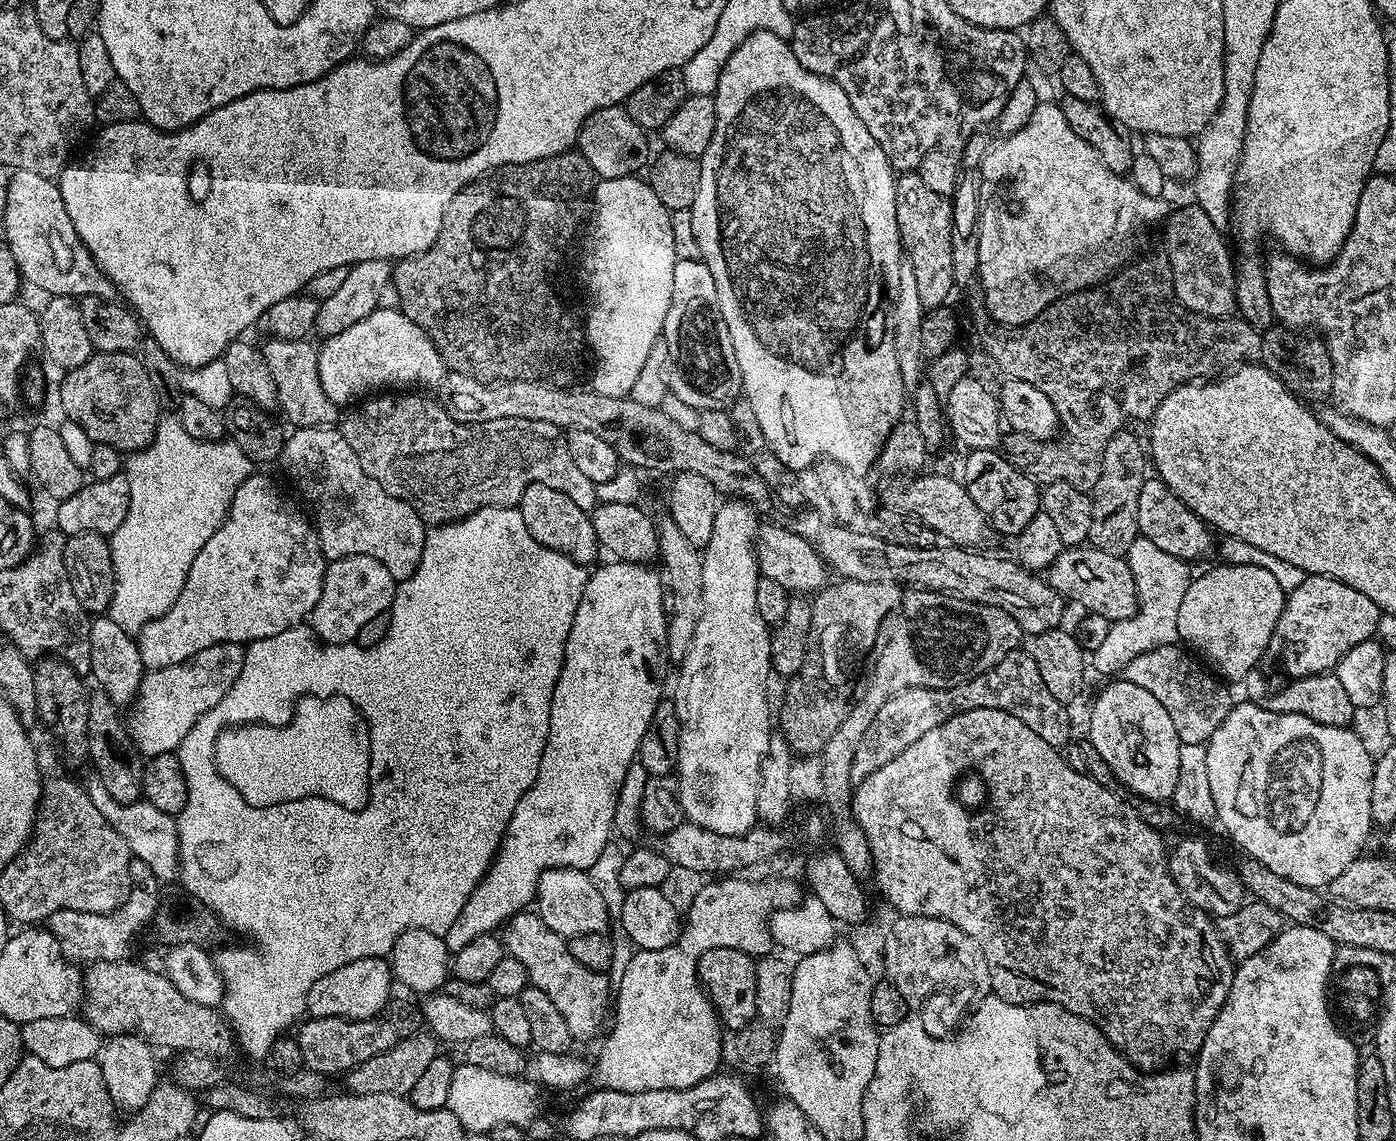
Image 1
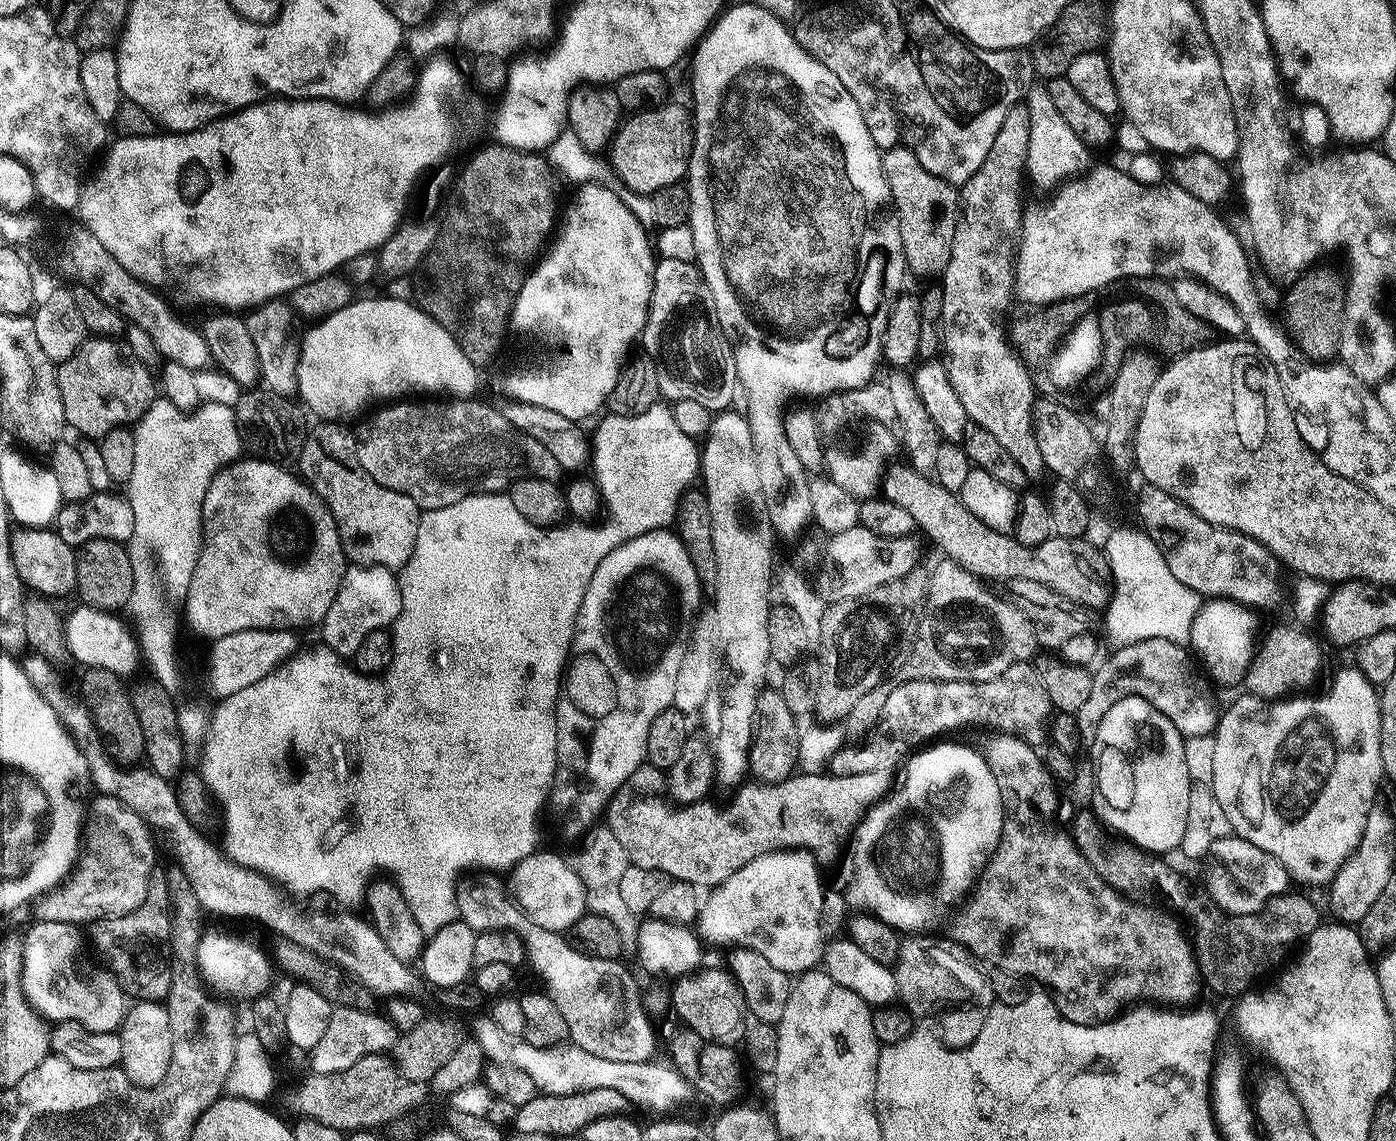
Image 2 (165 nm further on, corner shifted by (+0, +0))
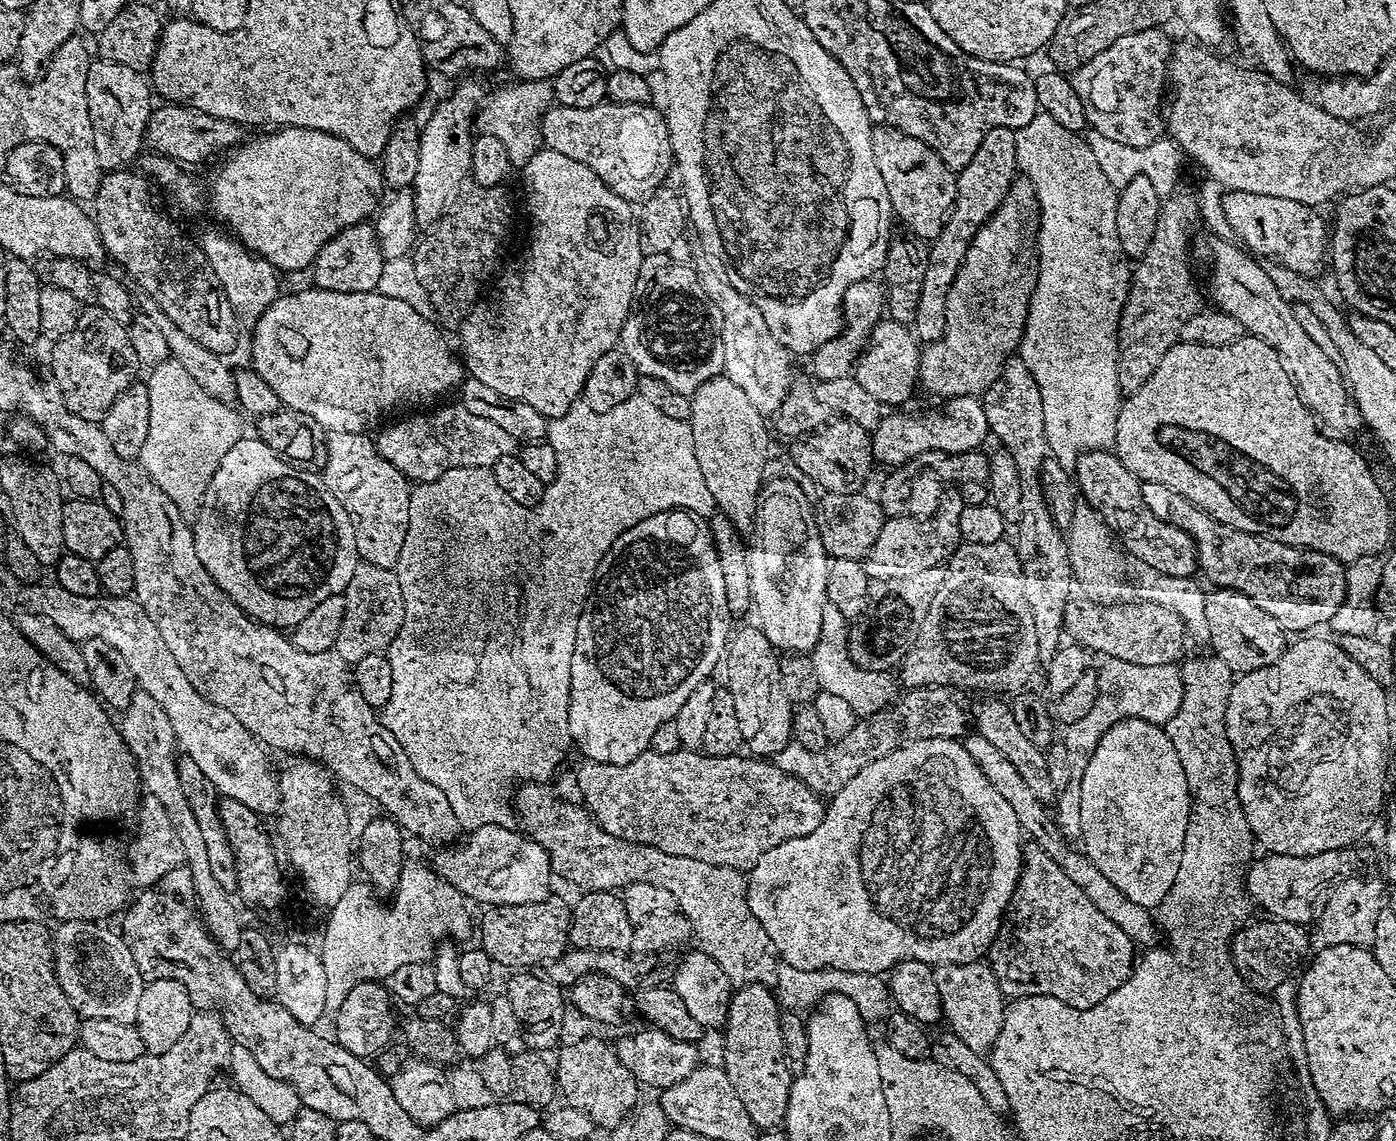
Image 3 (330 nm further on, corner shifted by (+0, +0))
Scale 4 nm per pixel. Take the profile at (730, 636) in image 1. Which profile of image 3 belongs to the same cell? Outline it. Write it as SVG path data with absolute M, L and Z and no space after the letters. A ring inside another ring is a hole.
M717 378L703 384L691 397L691 409L692 441L694 442L694 454L698 458L698 470L702 470L702 478L706 478L706 487L710 489L710 494L714 498L717 509L732 523L732 527L737 533L747 533L752 527L752 518L756 515L756 501L760 495L760 489L766 480L764 467L768 464L768 428L764 425L764 422L766 422L765 417L754 408L753 404L751 404L734 382L725 378Z

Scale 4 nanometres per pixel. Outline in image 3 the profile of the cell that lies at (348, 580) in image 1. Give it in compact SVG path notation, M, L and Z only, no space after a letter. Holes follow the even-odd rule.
M360 562L342 595L346 612L342 614L342 627L338 630L334 651L353 666L366 655L383 653L394 642L406 615L402 586L393 569Z

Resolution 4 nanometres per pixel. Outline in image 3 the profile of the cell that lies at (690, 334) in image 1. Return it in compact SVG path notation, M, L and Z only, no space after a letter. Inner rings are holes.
M652 252L639 261L632 311L622 326L618 344L641 376L656 378L670 390L691 397L703 384L717 379L724 371L720 313L703 292L697 269L674 257L666 252Z

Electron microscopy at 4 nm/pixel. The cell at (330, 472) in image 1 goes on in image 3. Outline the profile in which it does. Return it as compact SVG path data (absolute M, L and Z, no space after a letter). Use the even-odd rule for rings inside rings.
M328 432L322 460L323 456L323 487L346 510L357 557L365 564L395 569L410 522L410 482L378 454L373 437L363 432Z

